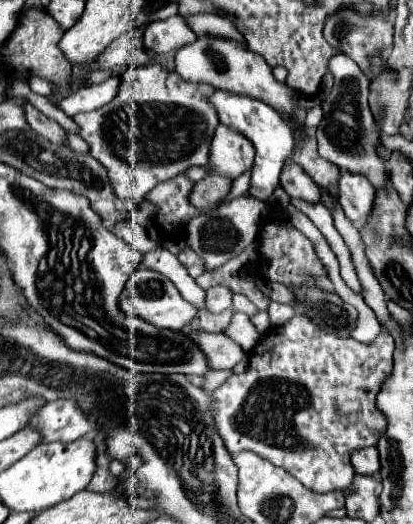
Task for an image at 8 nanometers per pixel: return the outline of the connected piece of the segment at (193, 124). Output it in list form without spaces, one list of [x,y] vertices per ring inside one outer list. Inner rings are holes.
[[[159,63],[131,67],[123,73],[119,91],[107,105],[79,113],[73,121],[79,125],[89,153],[107,167],[115,195],[131,199],[137,211],[145,193],[157,183],[209,161],[211,137],[219,125],[215,107],[207,103],[213,91],[217,91],[213,85],[185,81]]]

